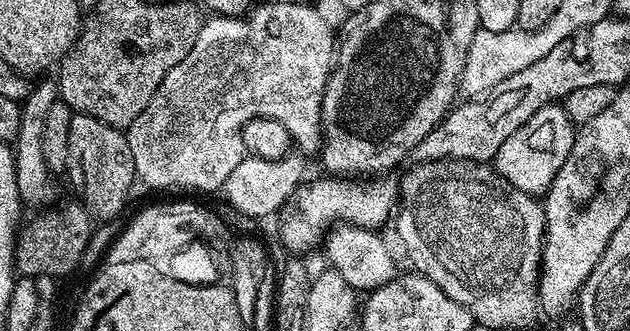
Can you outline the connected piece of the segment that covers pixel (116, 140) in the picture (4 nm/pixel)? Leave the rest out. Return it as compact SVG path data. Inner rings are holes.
M74 114L71 134L67 140L68 175L74 189L81 191L80 198L84 206L96 218L97 215L101 219L115 218L124 209L129 199L129 190L137 179L128 134L122 128L107 125L90 115Z

